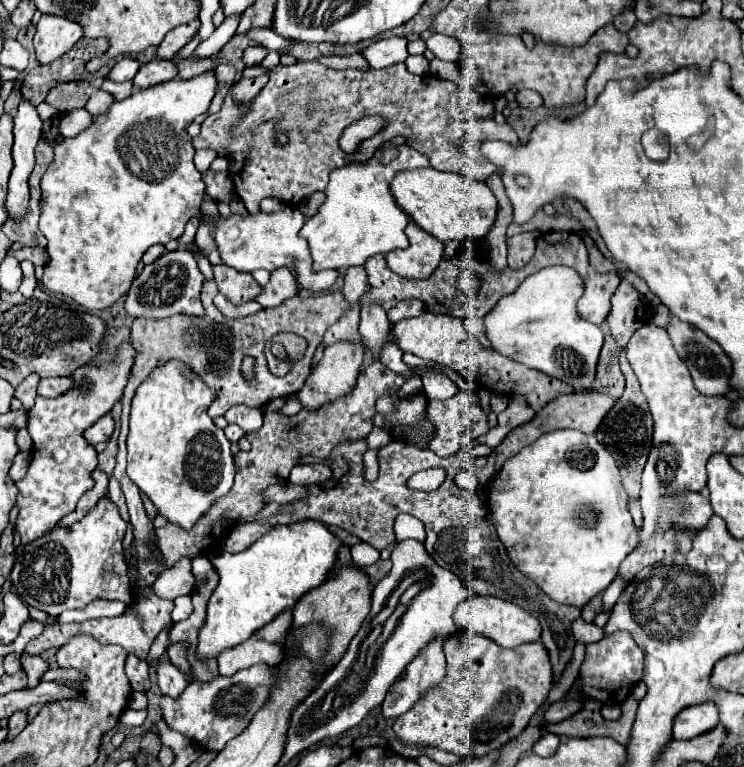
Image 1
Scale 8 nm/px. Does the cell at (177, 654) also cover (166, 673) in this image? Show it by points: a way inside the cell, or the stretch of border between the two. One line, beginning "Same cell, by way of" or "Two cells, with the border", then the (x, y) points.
Two cells, with the border (170, 662), (171, 664), (173, 664), (173, 666), (175, 666), (175, 668), (178, 668), (184, 675), (189, 676)

